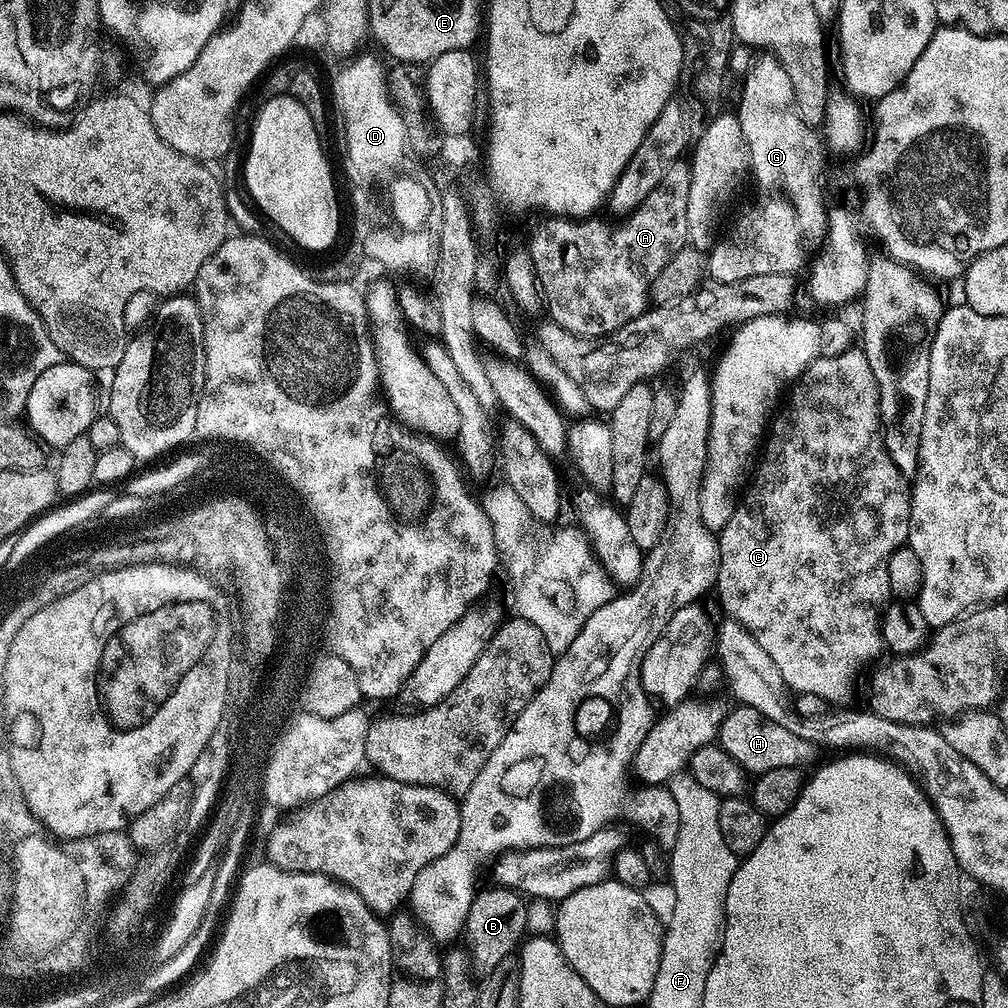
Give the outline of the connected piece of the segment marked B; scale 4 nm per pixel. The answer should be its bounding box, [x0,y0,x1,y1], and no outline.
[464,886,528,974]

